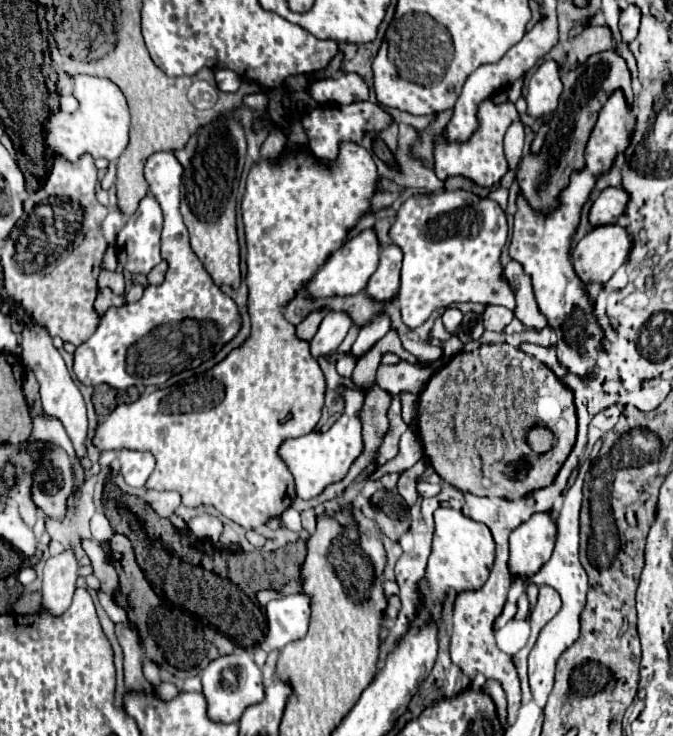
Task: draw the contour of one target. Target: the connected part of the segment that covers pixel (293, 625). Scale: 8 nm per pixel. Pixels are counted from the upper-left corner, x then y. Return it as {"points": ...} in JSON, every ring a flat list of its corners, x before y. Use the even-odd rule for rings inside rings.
{"points":[[293,593,281,599,273,599,265,607,267,615,267,643,273,649,283,649,287,643,301,639,309,625,311,595]]}

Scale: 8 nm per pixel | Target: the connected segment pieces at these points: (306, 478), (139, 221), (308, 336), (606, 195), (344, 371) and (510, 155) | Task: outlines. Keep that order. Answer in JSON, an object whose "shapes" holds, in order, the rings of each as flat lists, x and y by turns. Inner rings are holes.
{"shapes":[[[339,385,339,395,345,401,345,409,335,425,331,425,325,432,312,431,297,439,287,439,279,447,279,457,289,467,291,475,295,477,297,497,313,499,317,497,327,485,341,481,353,461,363,453,363,439,361,439,361,419,359,413,365,403,365,391,359,387]],[[147,193,137,211,129,217,125,227,117,235,117,257,125,271,147,275,159,261,159,235,163,217,159,203]],[[319,309,319,311,311,311,299,325,297,325,297,335,305,341,311,341,319,323,323,321,323,317,327,315,327,309]],[[607,187,591,207,591,213,589,213,591,225,597,227,607,223,617,223,627,203,629,203,629,193,623,187]],[[347,353,346,356,341,358,336,363,336,369,339,375,345,378,350,378,355,368,357,360,355,360,351,354]],[[517,119,517,121,511,123,511,127,505,133,505,157,507,157,507,163,509,163,511,171,519,165,521,151,523,151,523,139,525,139,523,123]]]}

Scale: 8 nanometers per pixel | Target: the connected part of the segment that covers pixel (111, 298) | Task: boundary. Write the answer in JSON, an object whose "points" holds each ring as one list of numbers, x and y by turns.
{"points":[[110,288,99,289,94,302,95,311,102,317,109,307,120,307,126,304,123,296,117,296]]}

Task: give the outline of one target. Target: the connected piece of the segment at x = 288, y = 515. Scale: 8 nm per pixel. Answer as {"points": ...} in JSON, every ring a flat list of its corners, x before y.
{"points":[[289,507,289,509,281,515,281,519,283,519,283,525,285,525,287,529,291,529,291,531,303,531,303,527,301,527,301,519,299,519,299,513,297,513,293,507]]}

